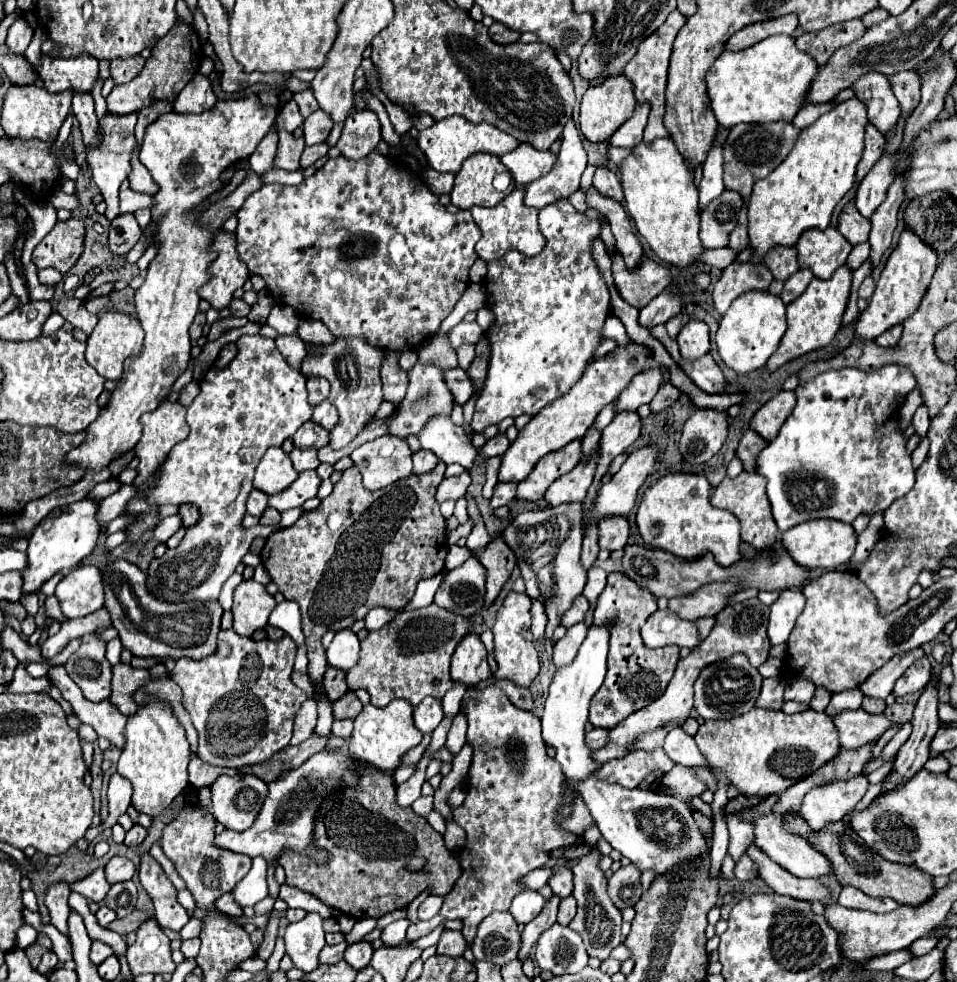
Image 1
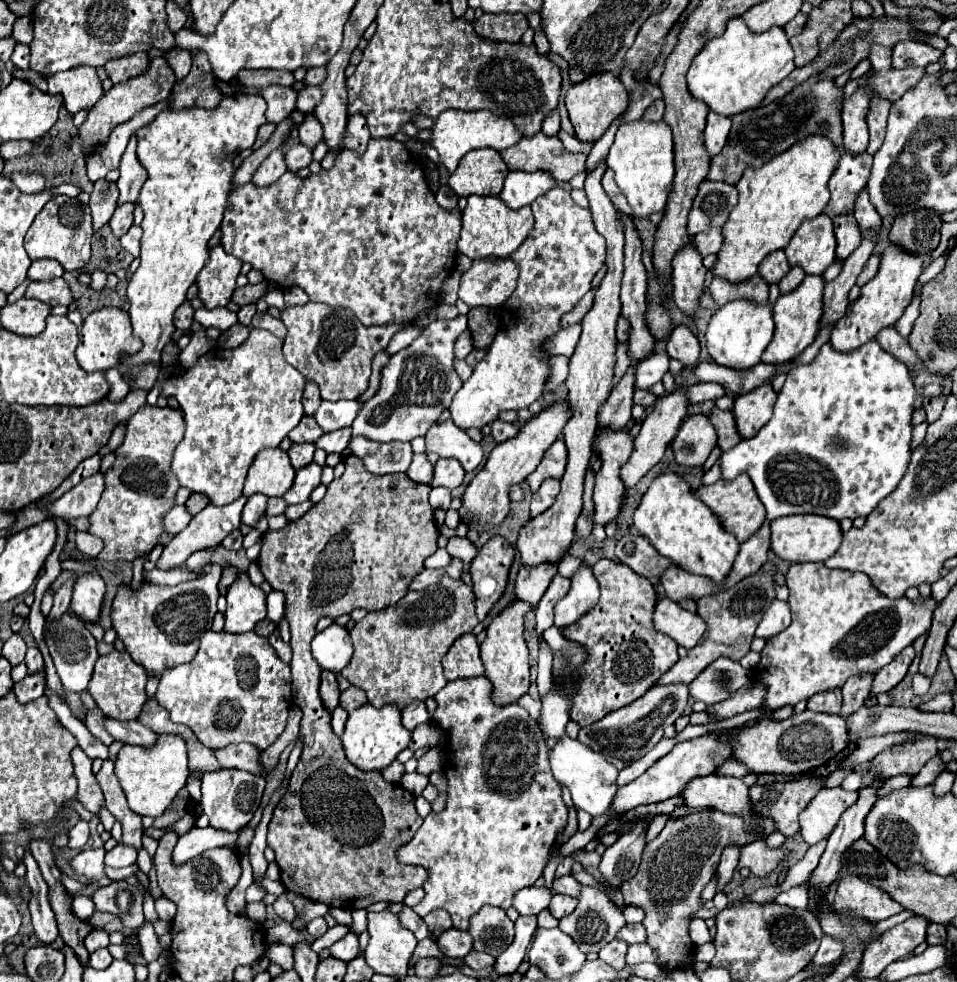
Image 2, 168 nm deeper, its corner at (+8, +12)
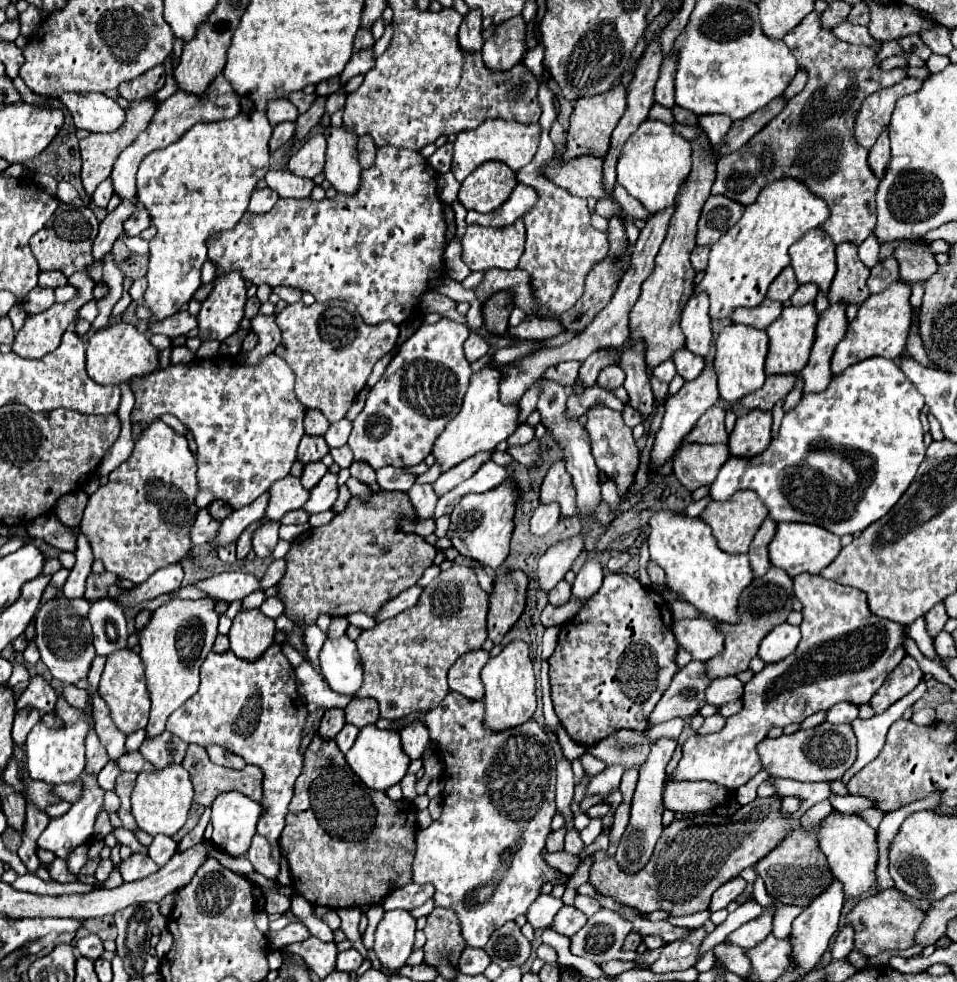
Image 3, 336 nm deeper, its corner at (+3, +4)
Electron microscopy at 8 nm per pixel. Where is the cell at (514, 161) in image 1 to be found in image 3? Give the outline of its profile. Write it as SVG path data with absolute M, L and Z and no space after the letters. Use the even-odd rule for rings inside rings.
M555 157L549 169L545 169L545 175L575 197L595 197L597 201L609 197L603 187L603 159L577 157L573 161L561 161L561 157Z

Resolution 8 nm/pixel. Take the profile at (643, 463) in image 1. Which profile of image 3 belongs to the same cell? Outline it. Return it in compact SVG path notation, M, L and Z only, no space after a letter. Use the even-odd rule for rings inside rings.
M707 363L705 369L701 371L701 375L693 381L689 381L687 385L683 385L679 389L677 395L669 397L667 403L665 403L665 417L663 417L663 423L661 423L661 429L655 437L655 445L653 445L653 451L651 451L651 459L653 459L653 465L659 467L663 461L667 461L677 445L681 443L681 439L693 429L693 425L697 423L697 419L709 409L715 405L715 401L719 399L719 391L717 391L717 371L713 367L713 363Z

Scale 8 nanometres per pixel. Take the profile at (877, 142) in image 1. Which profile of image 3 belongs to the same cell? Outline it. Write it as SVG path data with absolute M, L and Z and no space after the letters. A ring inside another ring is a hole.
M905 77L901 83L869 95L863 101L861 111L857 115L857 121L855 121L857 143L863 145L865 149L871 149L873 143L877 141L877 137L887 129L887 123L891 119L891 113L895 109L897 99L903 95L915 93L917 89L921 89L921 85L923 85L921 79Z

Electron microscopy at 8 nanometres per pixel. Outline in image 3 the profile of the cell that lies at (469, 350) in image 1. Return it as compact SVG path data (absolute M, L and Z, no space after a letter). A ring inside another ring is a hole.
M471 333L469 339L465 341L465 357L467 357L467 361L477 361L487 351L489 351L489 343L483 337L475 335L475 333Z

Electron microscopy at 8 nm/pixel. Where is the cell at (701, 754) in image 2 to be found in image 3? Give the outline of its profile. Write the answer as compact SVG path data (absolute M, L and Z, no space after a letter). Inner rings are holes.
M801 573L793 577L795 597L803 603L801 643L795 653L777 665L765 665L743 691L743 707L731 715L725 727L711 735L693 735L683 743L683 757L673 773L673 781L709 781L729 791L745 785L761 769L757 745L771 727L803 723L817 711L827 711L835 703L869 703L887 675L905 657L905 629L893 621L883 621L869 611L859 589Z

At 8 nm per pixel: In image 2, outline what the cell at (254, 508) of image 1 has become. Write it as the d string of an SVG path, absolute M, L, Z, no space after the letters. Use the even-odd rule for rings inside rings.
M254 493L248 497L246 505L244 505L244 511L242 511L242 523L244 525L250 525L254 527L256 521L260 519L260 515L264 515L264 509L266 509L266 499L262 493Z

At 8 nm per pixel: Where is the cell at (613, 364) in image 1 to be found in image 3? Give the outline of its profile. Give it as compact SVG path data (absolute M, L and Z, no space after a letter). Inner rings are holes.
M507 485L481 495L465 495L451 511L447 539L459 555L477 561L483 569L497 569L509 555L509 541L513 535L513 489Z

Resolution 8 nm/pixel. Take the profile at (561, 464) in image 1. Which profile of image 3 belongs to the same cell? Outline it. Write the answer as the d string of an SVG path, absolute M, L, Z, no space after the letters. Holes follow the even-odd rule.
M563 461L553 463L541 485L541 503L559 503L561 517L573 517L579 513L575 495L571 475L565 471Z

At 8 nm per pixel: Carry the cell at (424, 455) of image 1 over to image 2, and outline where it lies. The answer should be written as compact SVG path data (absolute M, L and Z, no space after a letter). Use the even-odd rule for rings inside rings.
M414 453L412 457L412 465L408 467L406 475L412 477L412 481L416 483L430 483L432 481L432 463L426 459L426 453Z

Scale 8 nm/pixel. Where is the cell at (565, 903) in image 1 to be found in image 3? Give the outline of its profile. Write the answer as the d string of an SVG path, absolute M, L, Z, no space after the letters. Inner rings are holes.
M565 905L565 907L557 913L551 929L557 931L557 933L561 933L561 935L565 935L565 937L573 937L585 923L587 923L587 917L585 917L579 909Z

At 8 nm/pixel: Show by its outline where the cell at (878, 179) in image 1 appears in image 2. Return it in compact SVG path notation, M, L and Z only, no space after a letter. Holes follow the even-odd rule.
M864 187L860 191L860 195L856 197L856 203L854 203L854 217L860 225L862 231L866 229L874 229L874 231L880 231L880 215L876 211L876 207L872 207L870 203L870 195L868 195L868 189Z

